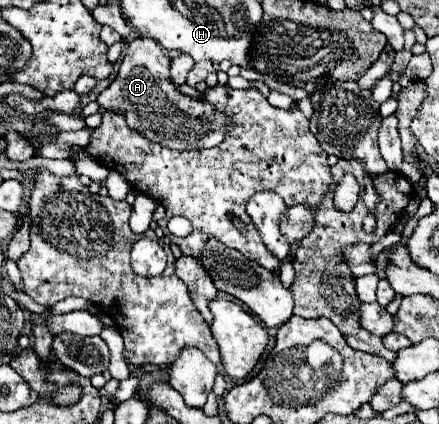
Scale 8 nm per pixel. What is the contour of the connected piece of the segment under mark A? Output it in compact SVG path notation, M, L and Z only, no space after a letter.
M149 38L131 40L119 64L117 78L97 96L99 106L103 110L121 112L131 130L141 132L147 140L171 150L203 150L221 144L229 126L233 126L233 120L215 110L209 102L179 92L169 78L169 66L171 60L163 54L163 48L157 46L157 42Z

